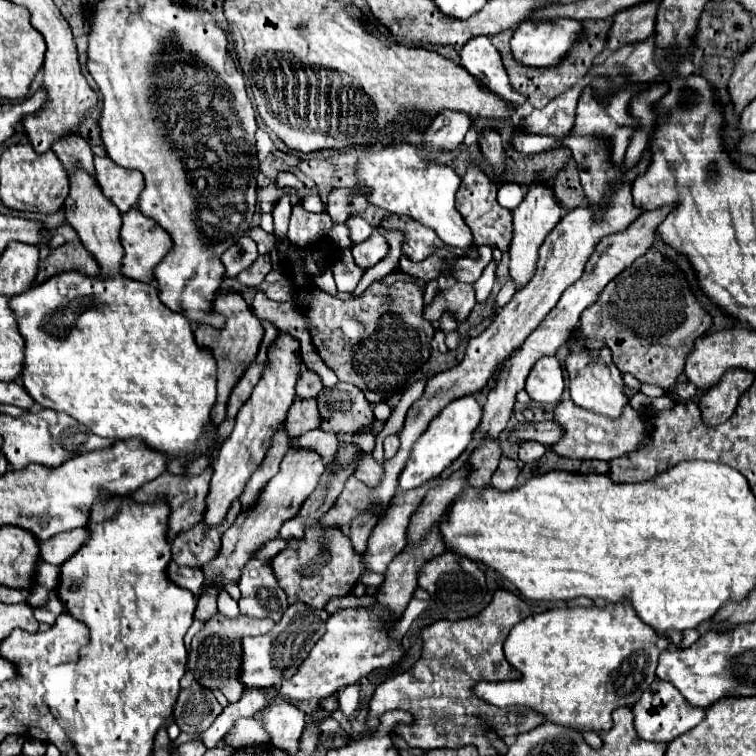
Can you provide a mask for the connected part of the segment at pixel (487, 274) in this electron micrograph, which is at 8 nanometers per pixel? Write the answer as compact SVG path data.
M491 261L489 267L483 271L481 279L473 285L475 287L475 295L477 295L477 303L485 303L491 295L493 289L493 281L495 281L495 263Z

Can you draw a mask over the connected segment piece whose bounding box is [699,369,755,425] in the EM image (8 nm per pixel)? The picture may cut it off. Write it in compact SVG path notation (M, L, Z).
M741 369L727 371L717 383L717 387L705 391L705 395L699 401L703 411L703 421L709 425L727 421L733 415L739 397L747 391L753 379L755 375L749 371L741 371Z

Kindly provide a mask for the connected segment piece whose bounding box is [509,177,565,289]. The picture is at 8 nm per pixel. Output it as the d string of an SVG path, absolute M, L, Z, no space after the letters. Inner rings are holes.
M535 177L533 183L527 187L525 199L513 211L513 243L509 249L509 257L511 257L509 277L517 289L525 287L525 283L529 283L529 279L533 277L533 271L537 271L539 247L545 241L545 237L549 235L549 231L553 231L553 227L561 221L563 215L565 215L565 209L559 205L549 179Z

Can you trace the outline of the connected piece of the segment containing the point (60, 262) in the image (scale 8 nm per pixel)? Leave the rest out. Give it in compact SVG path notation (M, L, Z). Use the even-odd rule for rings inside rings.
M79 239L53 249L51 255L39 263L37 283L45 281L51 275L61 273L61 271L81 271L87 275L99 275L101 273L97 267L97 261L93 259L93 255L89 255L89 251L83 247L83 243Z

